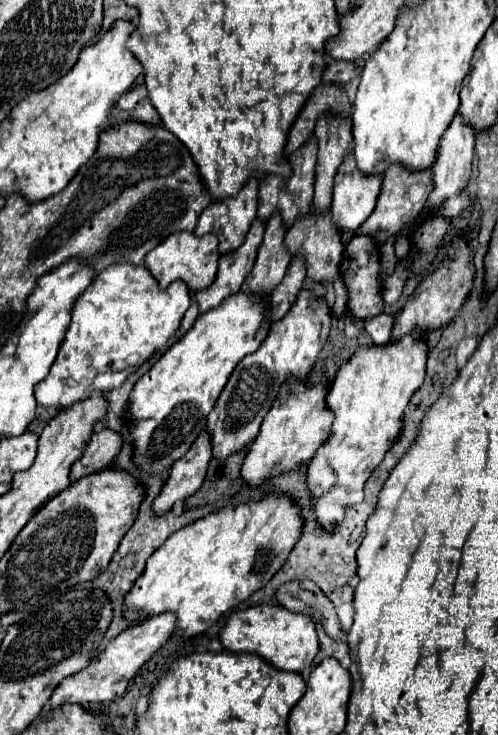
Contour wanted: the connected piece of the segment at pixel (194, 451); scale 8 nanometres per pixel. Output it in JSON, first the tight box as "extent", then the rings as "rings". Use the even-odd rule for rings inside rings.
{"extent":[153,431,211,513],"rings":[[[207,431],[195,439],[195,445],[171,467],[169,479],[161,491],[161,495],[153,503],[155,513],[165,513],[173,509],[175,501],[191,497],[203,483],[207,465],[211,461],[211,439]]]}

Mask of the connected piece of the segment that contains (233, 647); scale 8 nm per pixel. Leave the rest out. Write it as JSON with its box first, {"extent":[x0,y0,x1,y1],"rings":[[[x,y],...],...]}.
{"extent":[221,605,319,673],"rings":[[[255,605],[231,613],[227,625],[221,631],[221,643],[227,651],[259,653],[273,667],[295,673],[311,667],[319,651],[317,631],[311,617],[303,613],[293,613],[281,605]]]}

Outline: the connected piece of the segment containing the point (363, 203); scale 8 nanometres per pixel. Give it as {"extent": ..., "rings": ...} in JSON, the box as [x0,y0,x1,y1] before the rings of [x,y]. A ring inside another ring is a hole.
{"extent":[331,151,381,233],"rings":[[[353,151],[347,153],[347,161],[343,161],[335,175],[331,203],[331,215],[343,233],[353,233],[373,213],[379,189],[381,177],[363,177],[355,165]]]}

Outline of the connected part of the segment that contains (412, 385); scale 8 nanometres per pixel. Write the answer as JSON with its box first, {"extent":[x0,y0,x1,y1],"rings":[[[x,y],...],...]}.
{"extent":[307,333,427,531],"rings":[[[411,333],[387,345],[359,347],[355,355],[339,367],[327,395],[327,407],[335,413],[331,435],[307,467],[309,487],[315,495],[315,511],[327,531],[343,519],[349,505],[363,501],[365,481],[395,443],[401,431],[403,411],[423,383],[427,353],[423,333]]]}

